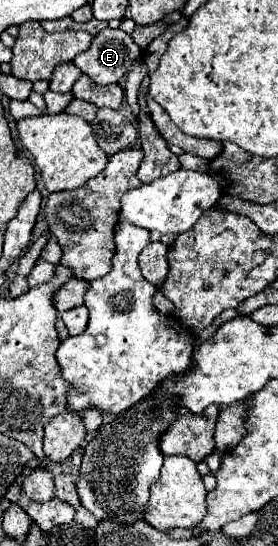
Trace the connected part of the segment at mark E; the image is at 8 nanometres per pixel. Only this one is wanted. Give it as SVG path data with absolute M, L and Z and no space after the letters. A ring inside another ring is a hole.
M102 29L88 51L76 55L76 67L86 73L98 85L118 83L130 71L132 61L142 55L142 49L134 43L132 35L122 29Z

